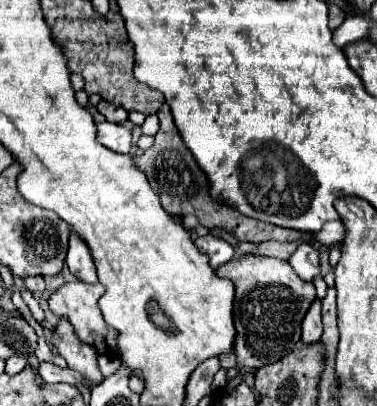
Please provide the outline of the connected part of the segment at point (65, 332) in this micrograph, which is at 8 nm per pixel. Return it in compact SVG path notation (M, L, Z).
M61 318L51 344L57 348L57 352L67 360L67 366L81 372L89 380L89 388L103 382L101 370L97 366L97 352L85 342L79 342L75 336L75 330L71 328L71 322L67 318Z

